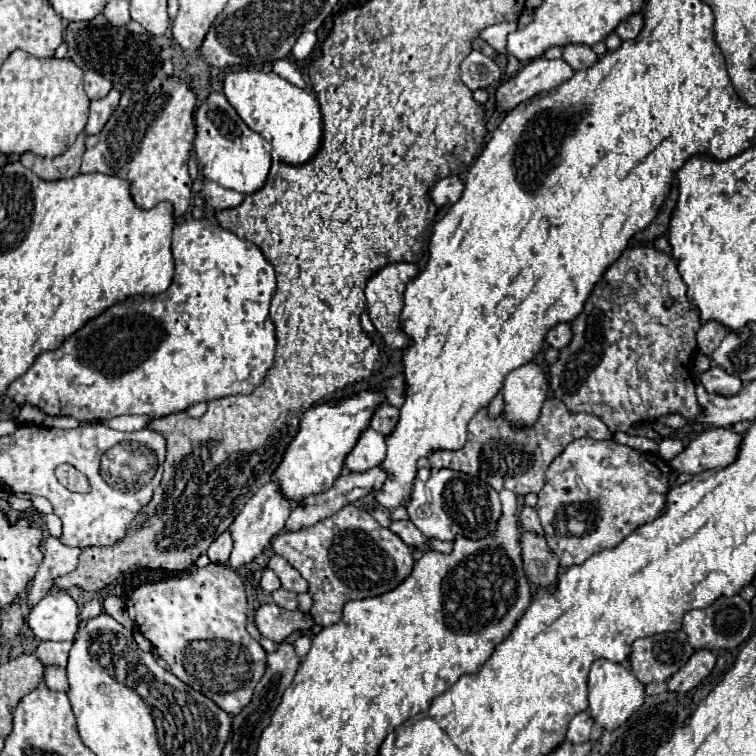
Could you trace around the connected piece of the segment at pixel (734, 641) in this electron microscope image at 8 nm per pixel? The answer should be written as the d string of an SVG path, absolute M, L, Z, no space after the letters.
M740 595L734 597L720 597L706 609L692 609L684 615L684 625L682 631L688 635L688 641L692 643L694 649L734 649L742 645L750 633L752 633L752 613L750 613L750 603L744 601Z

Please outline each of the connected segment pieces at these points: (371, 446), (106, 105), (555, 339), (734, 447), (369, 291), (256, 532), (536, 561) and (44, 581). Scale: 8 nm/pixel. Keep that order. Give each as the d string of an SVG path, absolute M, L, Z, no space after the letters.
M368 427L356 447L348 453L346 457L346 467L350 471L368 471L372 467L378 467L384 461L386 455L386 443L384 443L384 435L376 433L372 427Z
M112 89L104 99L96 99L90 103L90 117L86 123L86 133L88 135L98 135L102 131L102 127L106 125L106 121L110 119L110 115L114 113L114 109L118 107L120 101L120 93L116 89Z
M558 323L558 325L554 325L554 327L546 333L546 341L548 341L548 345L552 345L554 349L566 347L566 345L570 343L570 339L572 339L572 329L570 329L568 323Z
M714 427L708 431L702 431L696 439L688 443L688 447L670 461L670 467L678 473L702 473L706 469L722 469L736 461L736 455L740 451L740 439L742 435L724 429Z
M390 263L384 269L380 269L366 285L366 299L368 299L368 315L378 329L378 333L384 337L386 345L390 349L404 349L412 345L412 339L404 335L400 327L400 311L404 307L404 289L406 285L418 275L418 267L414 263Z
M276 481L260 487L260 491L244 505L244 509L240 511L240 515L234 519L234 523L230 525L232 531L232 539L234 539L234 551L230 555L228 567L238 569L246 563L250 563L258 553L264 551L264 547L270 543L270 539L274 535L278 535L284 529L284 523L288 519L292 511L290 501L280 493L280 485Z
M526 531L522 535L522 557L530 583L538 587L552 587L556 583L558 559L552 555L544 537Z
M54 537L44 539L44 561L40 563L40 569L32 581L32 587L28 589L28 605L36 605L52 587L54 579L60 575L68 575L78 565L80 547L68 547L60 543Z

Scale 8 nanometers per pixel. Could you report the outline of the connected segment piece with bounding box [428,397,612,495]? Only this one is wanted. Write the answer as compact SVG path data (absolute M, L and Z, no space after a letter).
M550 397L544 401L538 421L520 431L518 429L514 431L514 427L508 421L504 421L502 415L490 419L488 409L480 409L468 423L468 439L464 447L456 451L432 451L432 455L428 455L428 461L432 463L432 469L448 467L464 471L468 475L480 477L496 491L510 489L518 495L526 495L526 493L538 493L542 489L546 469L550 467L550 463L564 451L568 443L580 437L612 439L612 433L602 423L600 417L588 413L572 413L568 411L564 401Z

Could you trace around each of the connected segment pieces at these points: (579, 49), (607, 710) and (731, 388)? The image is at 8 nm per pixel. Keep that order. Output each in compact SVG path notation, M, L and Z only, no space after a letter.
M564 45L562 47L562 59L574 69L588 69L598 61L598 55L588 45Z
M596 659L588 677L588 711L592 719L604 729L618 729L632 713L636 713L644 703L644 685L620 663L608 659Z
M710 367L708 371L698 375L700 383L708 393L718 395L736 395L742 389L742 381L734 375L728 375L722 367Z

